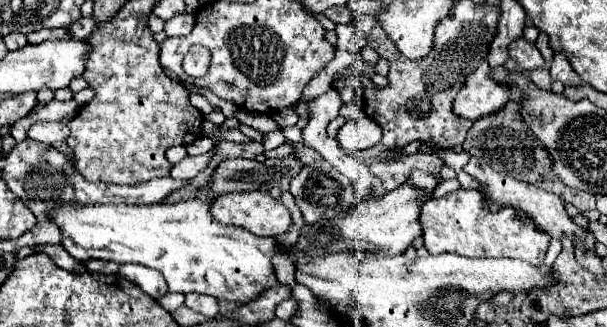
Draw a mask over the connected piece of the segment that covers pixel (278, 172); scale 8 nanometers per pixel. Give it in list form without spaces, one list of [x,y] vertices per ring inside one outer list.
[[[294,154],[288,158],[268,158],[266,164],[258,164],[256,160],[244,158],[228,158],[214,172],[214,184],[210,186],[214,192],[236,192],[236,190],[264,190],[280,188],[286,192],[290,188],[290,180],[302,170],[302,164]]]

